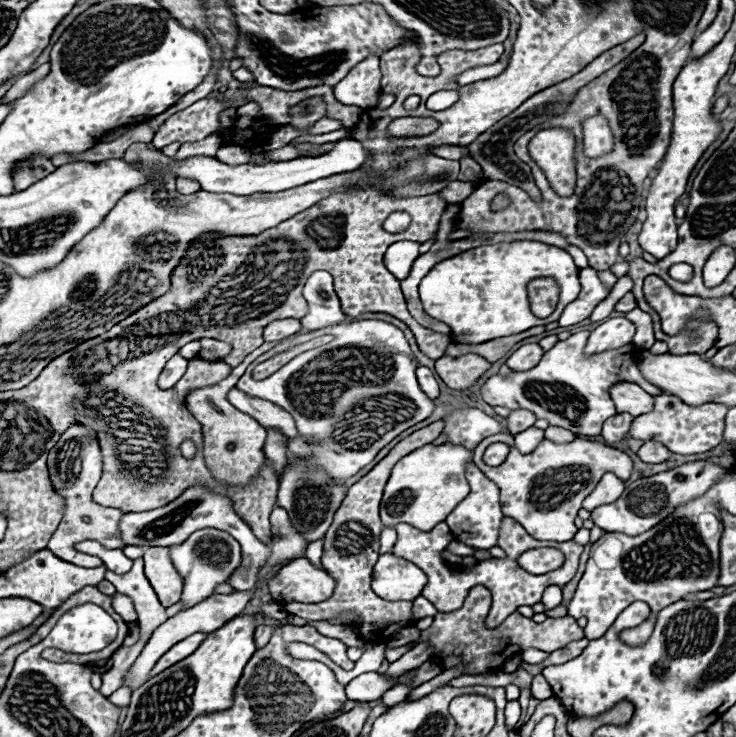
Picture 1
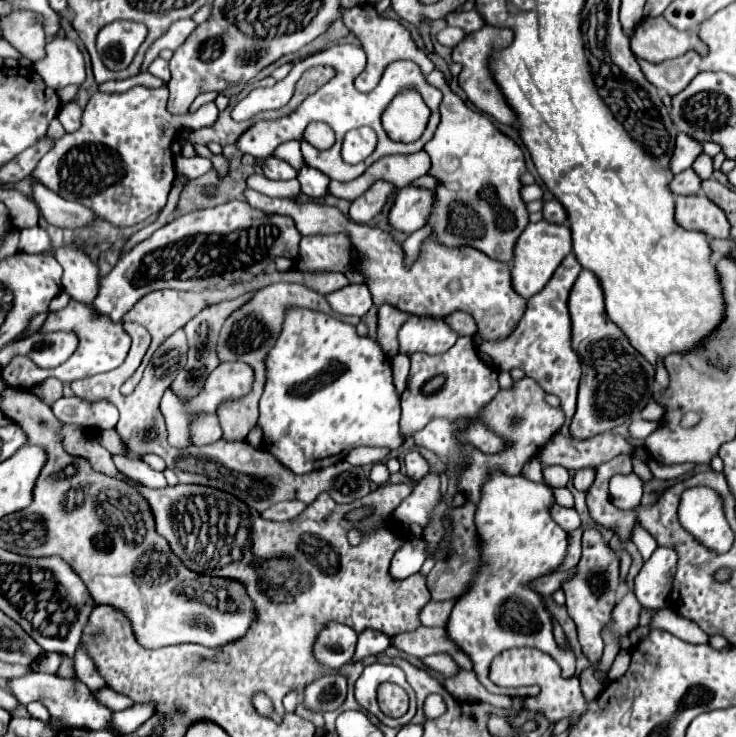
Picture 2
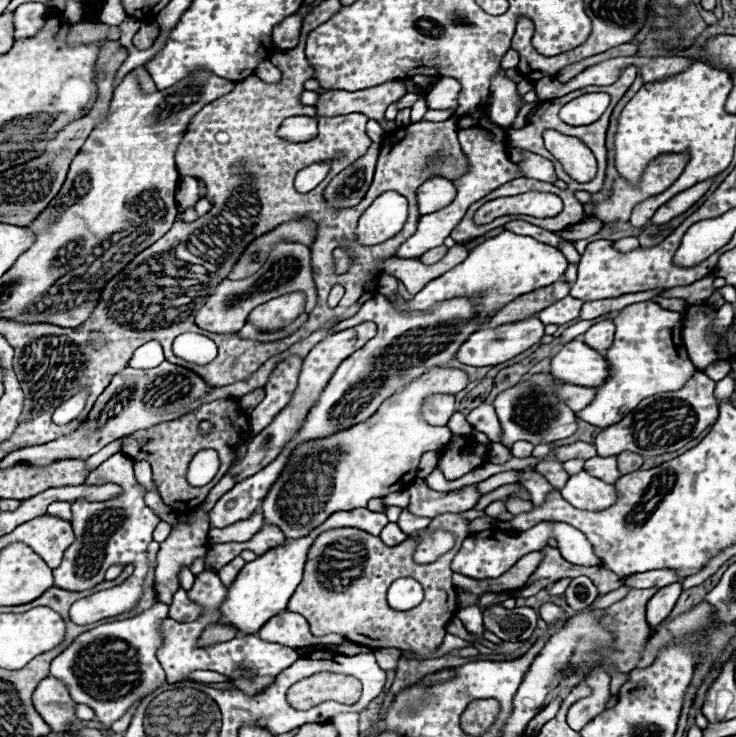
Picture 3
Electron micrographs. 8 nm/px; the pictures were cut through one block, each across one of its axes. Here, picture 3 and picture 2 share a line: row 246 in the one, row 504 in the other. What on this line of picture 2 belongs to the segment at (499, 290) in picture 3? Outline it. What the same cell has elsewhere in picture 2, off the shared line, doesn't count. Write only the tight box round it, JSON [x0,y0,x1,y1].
[446,470,576,696]

